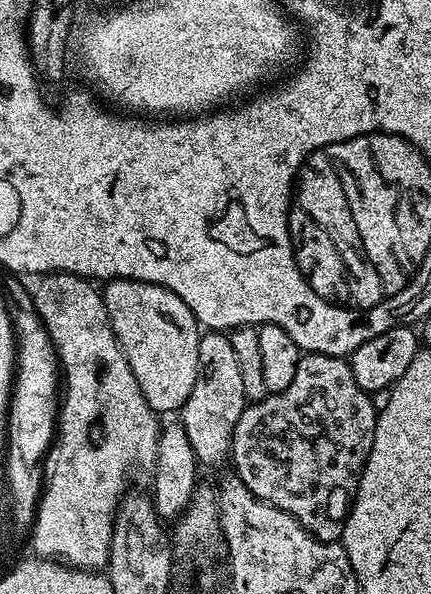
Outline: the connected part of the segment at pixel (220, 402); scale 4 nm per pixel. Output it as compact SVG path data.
M205 332L199 340L199 372L191 396L179 411L179 423L186 430L194 455L202 467L217 466L228 459L233 444L233 429L247 405L243 379L231 340L225 332Z

